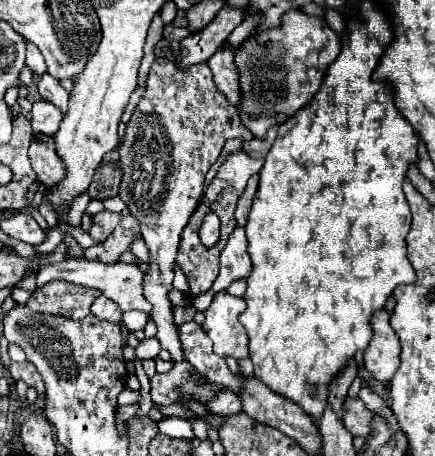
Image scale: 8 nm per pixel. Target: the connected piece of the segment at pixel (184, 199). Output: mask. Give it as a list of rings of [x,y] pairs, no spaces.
[[[156,61],[146,81],[146,93],[126,125],[124,143],[118,147],[120,167],[124,173],[120,197],[128,205],[130,213],[140,221],[140,233],[150,253],[148,271],[144,273],[144,297],[152,303],[150,319],[158,329],[156,339],[162,349],[170,351],[174,363],[188,361],[184,357],[178,325],[172,317],[172,303],[168,299],[174,279],[178,241],[190,215],[198,207],[204,175],[210,165],[216,163],[228,139],[250,141],[252,133],[248,133],[238,111],[216,89],[208,65],[200,63],[188,71],[178,71],[174,61]]]

